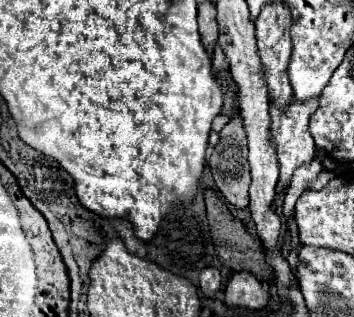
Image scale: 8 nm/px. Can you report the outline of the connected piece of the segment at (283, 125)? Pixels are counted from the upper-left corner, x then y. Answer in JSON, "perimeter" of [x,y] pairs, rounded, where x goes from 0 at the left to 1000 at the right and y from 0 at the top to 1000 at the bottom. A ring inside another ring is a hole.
{"perimeter":[[[819,309],[819,328],[808,347],[791,347],[780,334],[763,334],[763,366],[768,366],[768,448],[780,461],[785,479],[785,511],[791,511],[791,568],[785,568],[785,606],[808,599],[831,536],[847,517],[864,517],[887,498],[887,442],[881,423],[870,416],[870,379],[881,366],[881,353],[893,353],[898,341],[898,309],[876,309],[864,322],[847,322],[836,309]]]}

